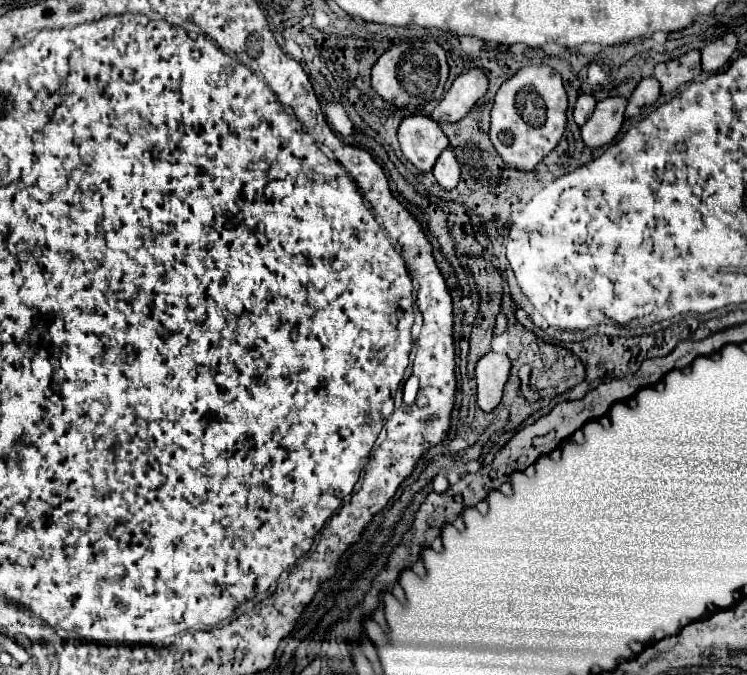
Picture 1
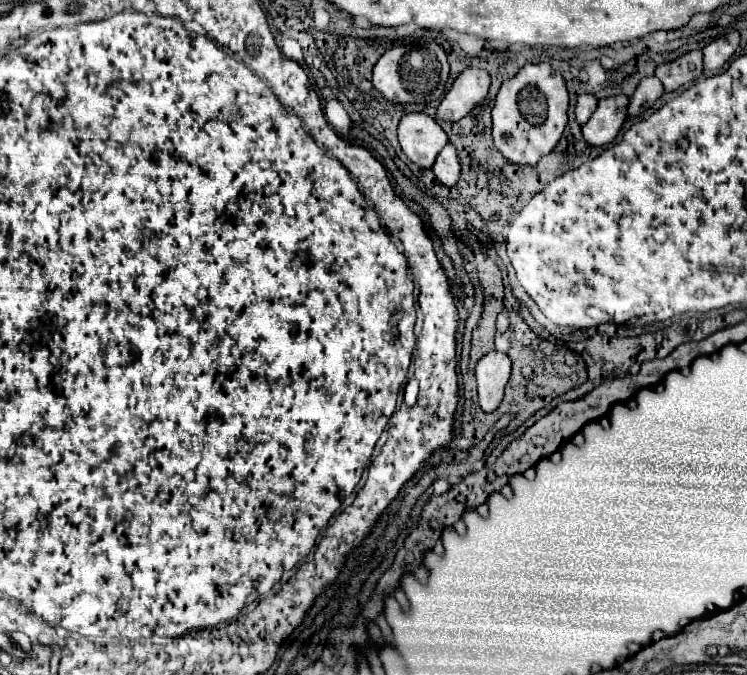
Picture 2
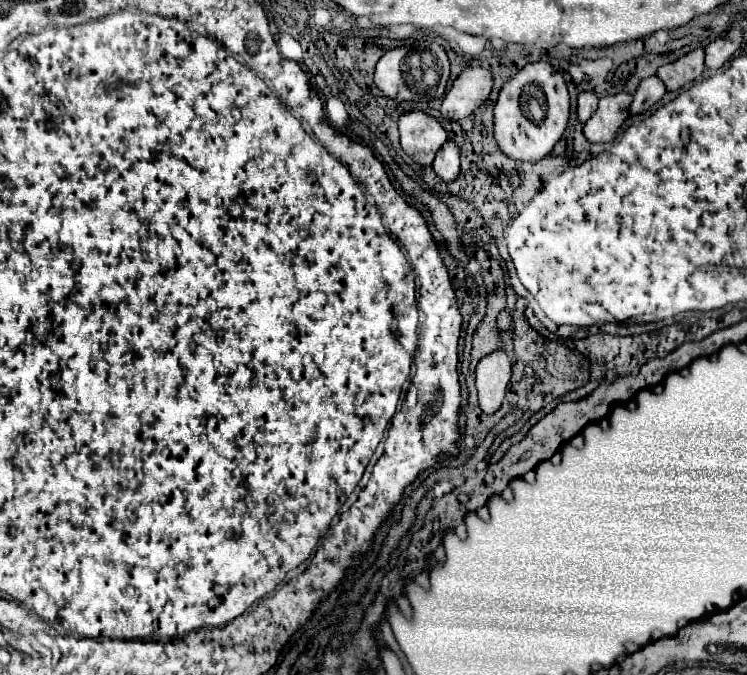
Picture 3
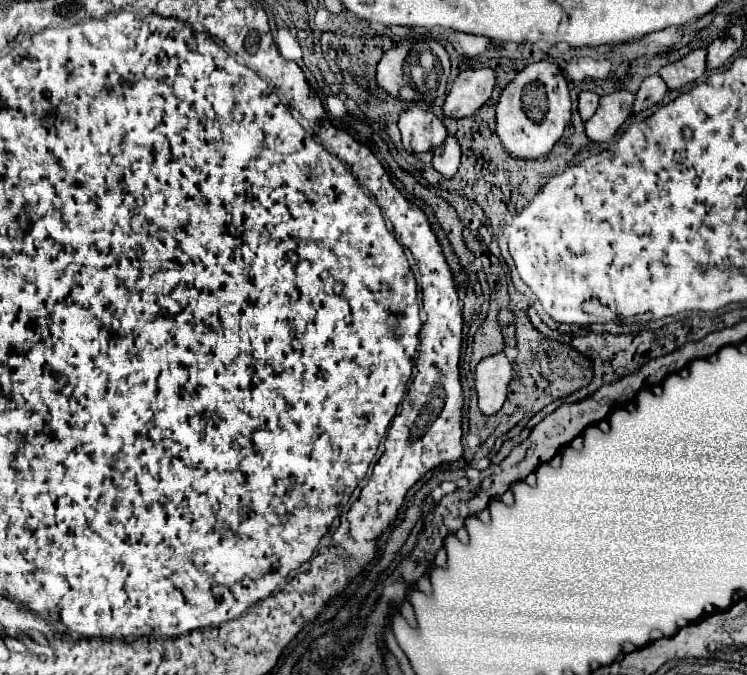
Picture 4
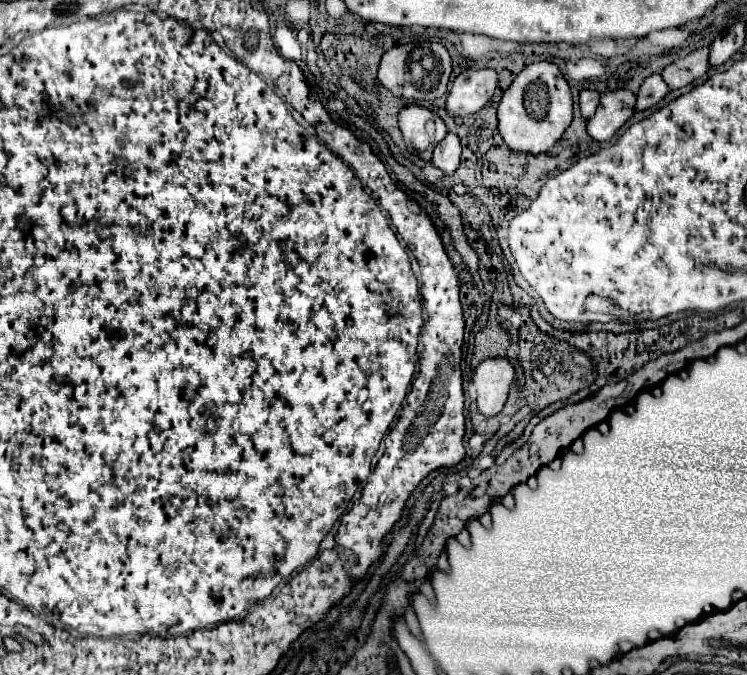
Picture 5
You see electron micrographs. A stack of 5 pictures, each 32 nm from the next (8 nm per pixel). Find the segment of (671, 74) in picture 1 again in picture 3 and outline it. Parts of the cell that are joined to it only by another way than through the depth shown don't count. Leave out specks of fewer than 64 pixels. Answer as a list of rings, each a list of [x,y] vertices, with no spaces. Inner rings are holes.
[[[698,48],[688,56],[676,60],[674,64],[666,64],[658,70],[658,76],[664,80],[668,90],[678,90],[686,82],[700,78],[704,72],[704,50]]]

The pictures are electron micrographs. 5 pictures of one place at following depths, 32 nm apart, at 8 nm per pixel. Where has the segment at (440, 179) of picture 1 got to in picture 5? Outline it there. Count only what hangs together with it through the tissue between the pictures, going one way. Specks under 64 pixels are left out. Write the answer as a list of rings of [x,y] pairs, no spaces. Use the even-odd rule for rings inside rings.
[[[448,132],[446,138],[436,146],[434,156],[432,156],[432,164],[436,168],[440,168],[444,174],[454,174],[454,170],[460,164],[460,152],[462,152],[460,138],[456,134]]]

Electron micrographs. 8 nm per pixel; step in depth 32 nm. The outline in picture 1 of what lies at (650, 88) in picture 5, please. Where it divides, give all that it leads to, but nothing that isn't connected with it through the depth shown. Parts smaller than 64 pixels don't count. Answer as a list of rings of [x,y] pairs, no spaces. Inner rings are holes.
[[[644,78],[636,90],[632,92],[630,100],[628,100],[628,108],[626,108],[626,118],[632,116],[640,116],[642,110],[646,110],[648,106],[652,106],[660,96],[660,82],[654,78]]]

